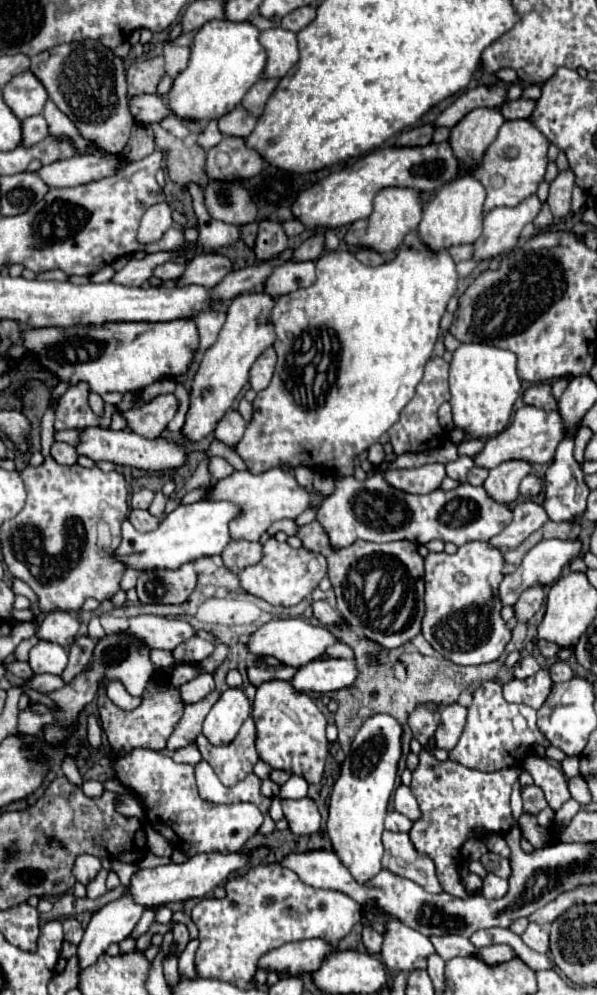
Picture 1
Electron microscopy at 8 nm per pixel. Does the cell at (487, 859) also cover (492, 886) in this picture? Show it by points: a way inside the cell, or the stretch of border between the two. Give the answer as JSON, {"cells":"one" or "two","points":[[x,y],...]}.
{"cells":"two","points":[[488,873],[495,874],[495,876],[499,876],[499,878],[508,879]]}

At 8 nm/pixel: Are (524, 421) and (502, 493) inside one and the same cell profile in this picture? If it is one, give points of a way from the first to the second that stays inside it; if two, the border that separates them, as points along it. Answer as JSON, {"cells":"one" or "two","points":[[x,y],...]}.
{"cells":"two","points":[[489,469],[495,468],[495,466],[498,466],[499,464],[501,464],[501,462],[506,462],[510,459],[528,460],[530,463],[533,464]]}

